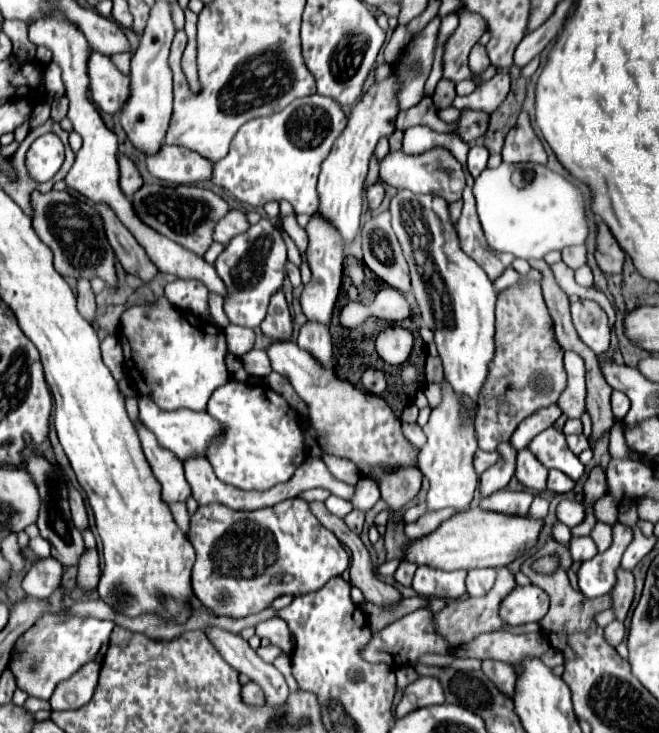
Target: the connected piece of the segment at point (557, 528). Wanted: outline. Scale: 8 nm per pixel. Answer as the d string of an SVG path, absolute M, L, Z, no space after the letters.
M556 522L553 528L553 537L561 544L569 544L572 535L571 530L565 524Z

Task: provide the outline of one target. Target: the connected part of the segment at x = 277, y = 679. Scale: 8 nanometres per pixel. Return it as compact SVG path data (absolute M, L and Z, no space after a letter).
M206 628L204 632L210 636L212 644L216 644L216 650L232 668L236 668L240 674L246 674L252 682L262 688L268 706L278 708L286 704L290 690L286 686L284 676L272 664L260 660L242 636L230 634L220 628Z

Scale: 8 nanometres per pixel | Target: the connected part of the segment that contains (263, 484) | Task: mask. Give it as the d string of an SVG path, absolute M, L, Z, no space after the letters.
M230 380L212 394L206 412L226 426L224 442L212 446L208 452L208 462L226 484L244 490L268 490L290 480L306 458L296 412L268 386Z

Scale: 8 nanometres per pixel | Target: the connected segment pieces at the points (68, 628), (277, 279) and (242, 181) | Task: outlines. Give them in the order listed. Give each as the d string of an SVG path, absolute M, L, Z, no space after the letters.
M64 612L60 614L44 614L36 626L32 630L28 630L14 646L12 650L12 658L10 658L10 668L16 676L16 684L18 688L22 688L28 696L40 698L40 700L50 700L54 688L62 682L68 680L80 666L88 664L100 650L100 646L104 642L110 640L110 634L114 630L114 622L112 620L98 620L98 618L72 618L72 620L64 620Z
M262 218L248 232L230 240L226 250L214 262L218 276L224 280L228 288L228 298L224 302L224 312L230 324L258 328L266 316L266 308L270 298L282 288L284 282L284 262L286 262L286 244L278 232L278 228Z
M320 94L298 98L278 114L266 116L266 118L254 118L254 120L246 122L236 132L236 136L230 144L228 156L214 164L212 182L254 208L260 208L270 200L276 200L276 202L288 200L294 206L296 214L312 216L320 204L318 190L316 190L320 164L326 160L334 140L340 136L340 130L344 130L344 124L346 124L346 114L342 112L342 108L336 100L330 100L328 96L320 96Z

